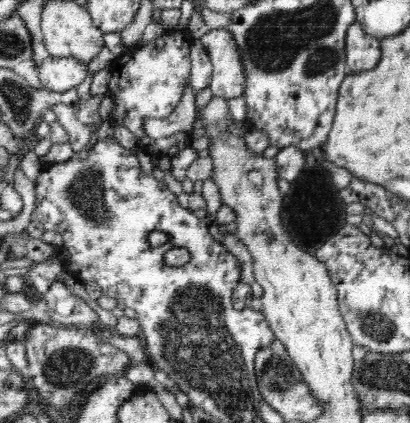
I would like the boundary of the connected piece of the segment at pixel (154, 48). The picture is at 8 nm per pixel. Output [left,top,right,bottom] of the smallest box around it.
[108,29,193,158]

